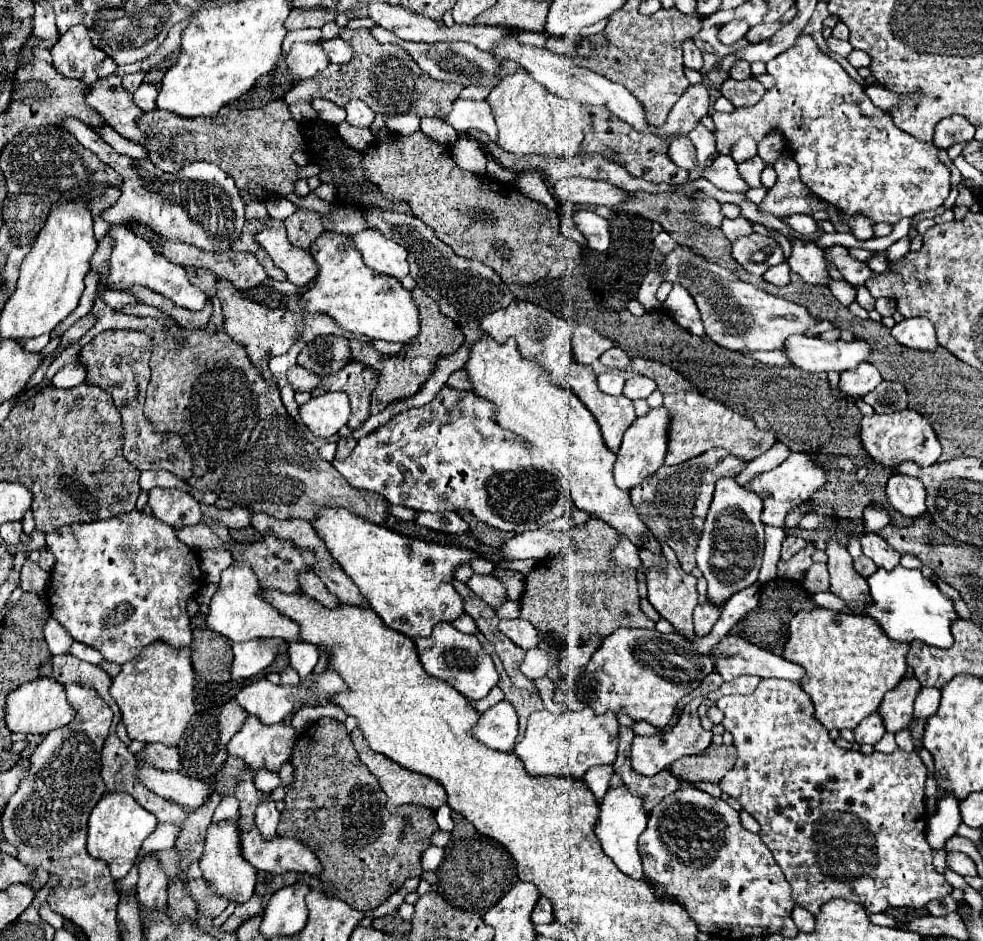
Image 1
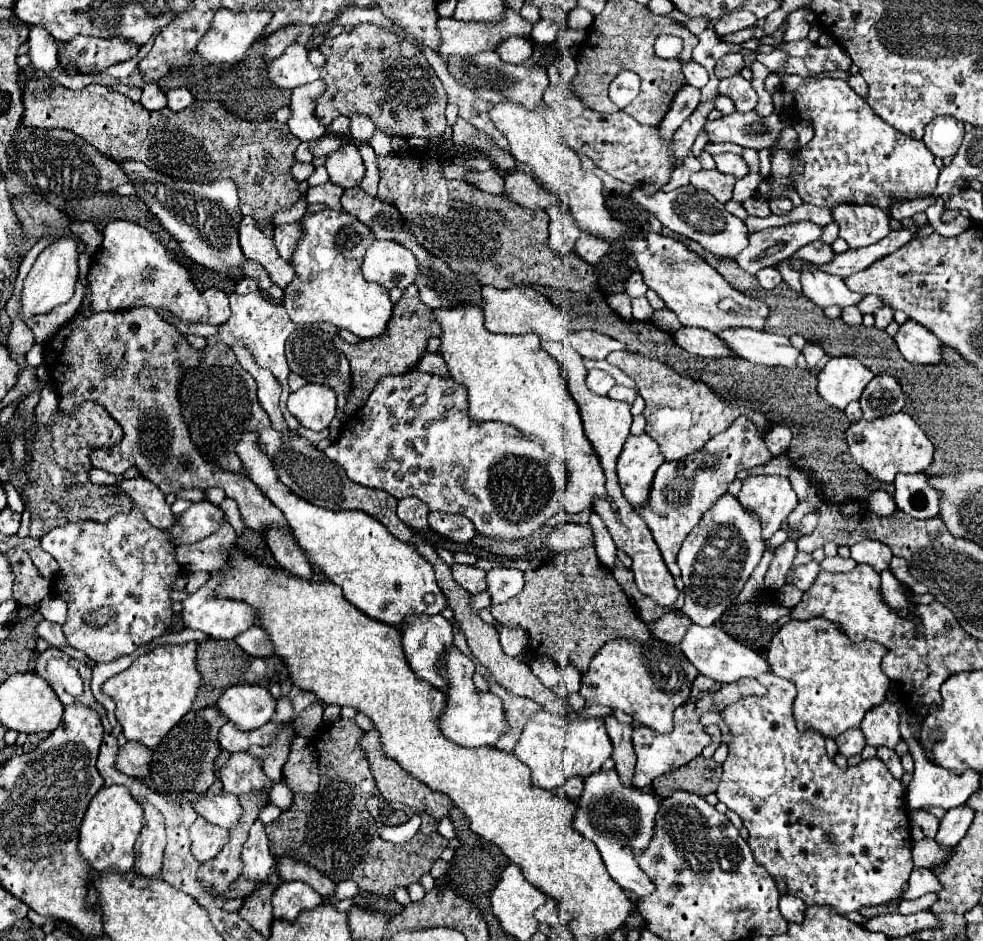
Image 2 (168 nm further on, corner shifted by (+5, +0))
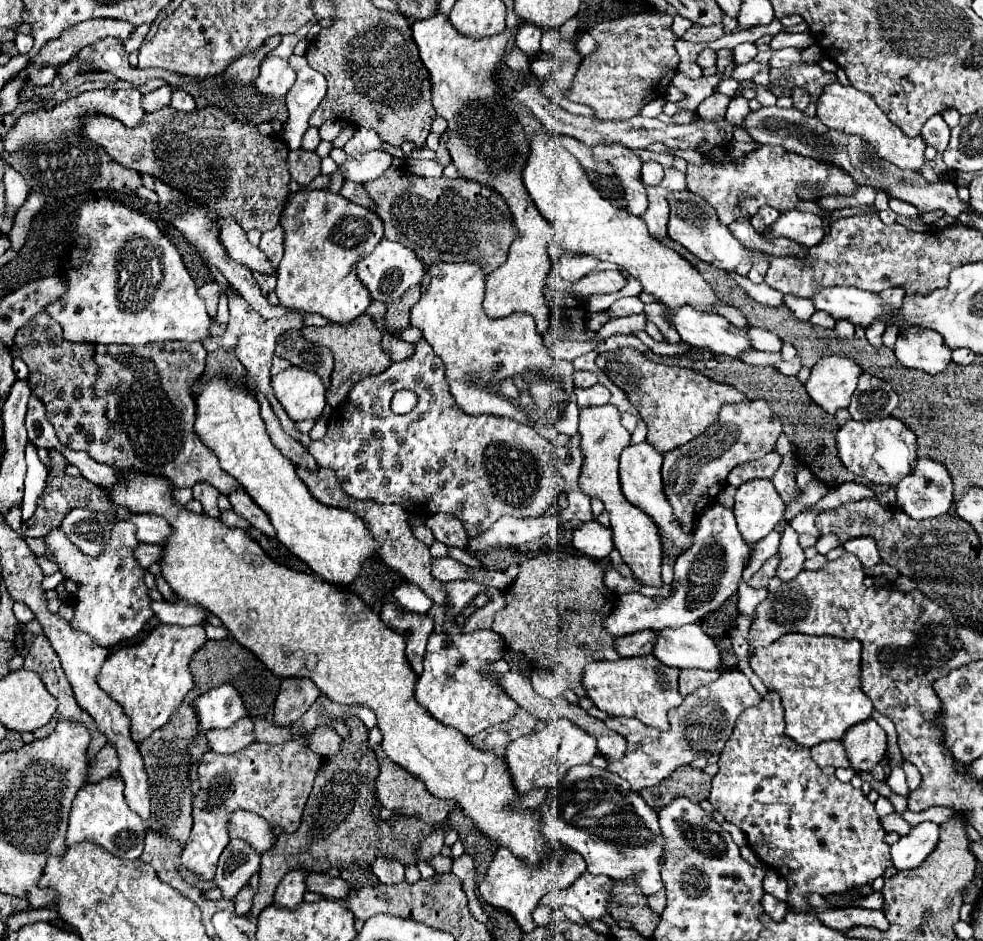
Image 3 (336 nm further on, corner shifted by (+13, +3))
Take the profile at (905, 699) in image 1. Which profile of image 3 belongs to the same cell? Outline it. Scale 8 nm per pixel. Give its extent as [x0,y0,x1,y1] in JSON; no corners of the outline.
[843,719,887,771]

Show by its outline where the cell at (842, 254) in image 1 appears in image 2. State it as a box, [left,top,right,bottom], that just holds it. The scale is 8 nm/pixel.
[795,240,833,264]

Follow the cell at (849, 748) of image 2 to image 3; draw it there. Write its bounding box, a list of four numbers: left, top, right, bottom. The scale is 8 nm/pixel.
[811,741,853,769]

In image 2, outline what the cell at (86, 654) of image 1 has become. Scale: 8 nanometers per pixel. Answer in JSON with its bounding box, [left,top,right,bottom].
[37,620,67,648]

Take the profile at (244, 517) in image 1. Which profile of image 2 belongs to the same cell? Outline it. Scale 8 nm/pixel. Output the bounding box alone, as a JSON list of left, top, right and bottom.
[167,502,225,544]

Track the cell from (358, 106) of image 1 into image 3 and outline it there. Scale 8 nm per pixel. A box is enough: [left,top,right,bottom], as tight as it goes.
[343,127,383,155]

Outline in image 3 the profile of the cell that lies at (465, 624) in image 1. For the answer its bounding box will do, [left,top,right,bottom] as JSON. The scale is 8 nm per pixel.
[393,583,433,613]

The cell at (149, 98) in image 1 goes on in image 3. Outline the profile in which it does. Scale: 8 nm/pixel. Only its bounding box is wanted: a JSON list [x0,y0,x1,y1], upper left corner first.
[141,85,173,113]

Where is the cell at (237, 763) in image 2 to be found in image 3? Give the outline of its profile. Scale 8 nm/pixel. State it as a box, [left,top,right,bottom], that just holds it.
[181,737,321,881]

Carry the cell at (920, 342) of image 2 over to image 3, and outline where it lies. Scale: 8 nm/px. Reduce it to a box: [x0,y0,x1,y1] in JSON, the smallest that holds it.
[895,327,951,373]

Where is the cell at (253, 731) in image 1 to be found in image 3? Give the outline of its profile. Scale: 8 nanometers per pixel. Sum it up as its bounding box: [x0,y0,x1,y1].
[205,717,255,753]

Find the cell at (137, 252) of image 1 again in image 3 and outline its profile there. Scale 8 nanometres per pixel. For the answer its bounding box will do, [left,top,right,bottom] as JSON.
[47,199,213,345]

